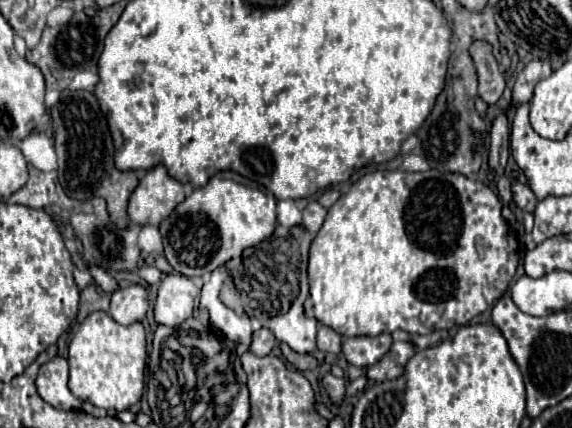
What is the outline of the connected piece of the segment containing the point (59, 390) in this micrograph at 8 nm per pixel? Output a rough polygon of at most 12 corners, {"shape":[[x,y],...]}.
{"shape":[[67,359],[39,369],[37,391],[55,409],[80,410]]}

